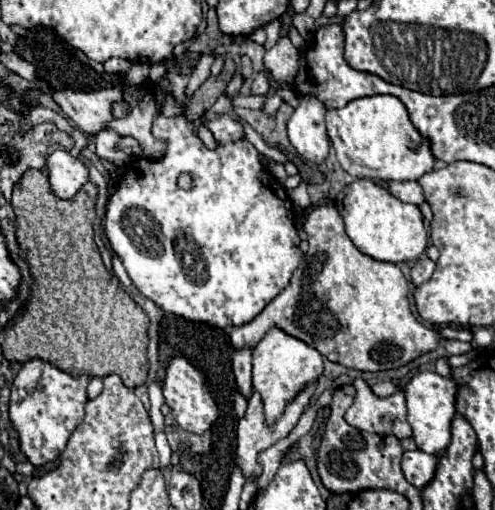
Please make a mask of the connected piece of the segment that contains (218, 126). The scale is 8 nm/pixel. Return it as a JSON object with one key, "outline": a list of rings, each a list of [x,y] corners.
{"outline":[[[221,115],[219,119],[201,119],[201,123],[213,133],[215,141],[227,143],[227,141],[239,141],[245,139],[245,129],[239,121],[233,121],[229,115]]]}

